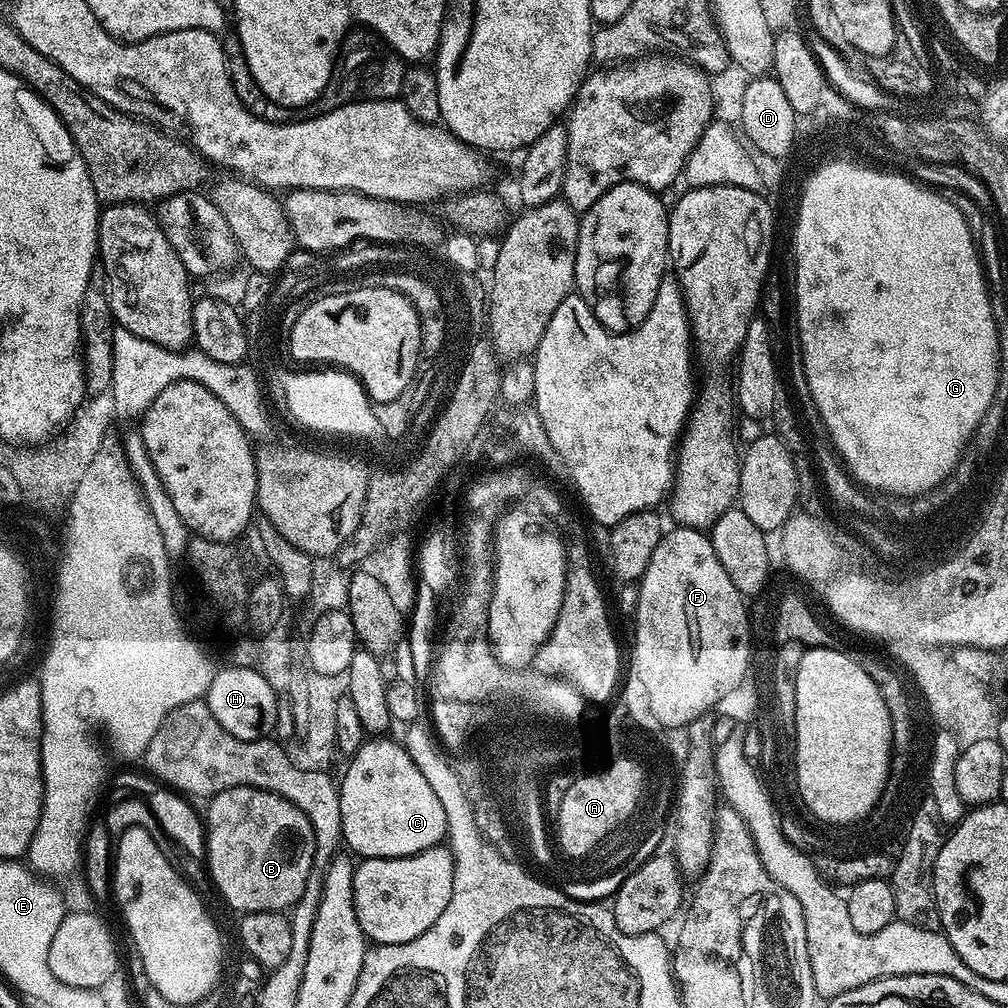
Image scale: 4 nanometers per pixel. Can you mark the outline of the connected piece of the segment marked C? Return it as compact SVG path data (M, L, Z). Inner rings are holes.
M368 738L365 739L357 752L347 761L348 769L344 772L344 777L339 777L338 791L340 794L340 821L342 822L342 840L345 845L349 844L354 851L357 852L357 857L360 858L395 858L397 856L416 856L419 852L425 852L427 848L435 848L448 835L448 823L446 822L446 810L442 810L442 802L438 802L437 795L433 790L430 790L430 785L422 776L418 766L414 766L403 743L392 740L384 740L388 738Z

